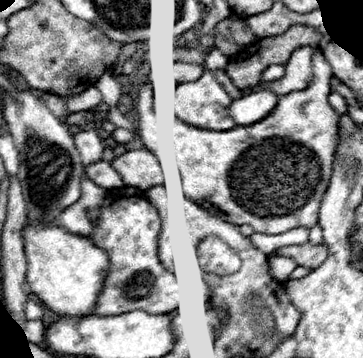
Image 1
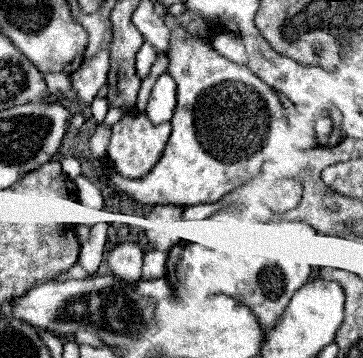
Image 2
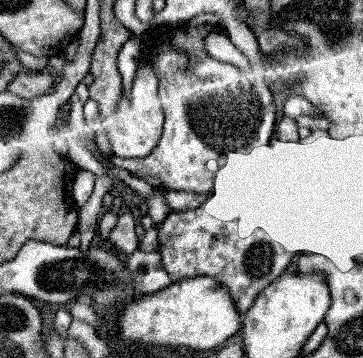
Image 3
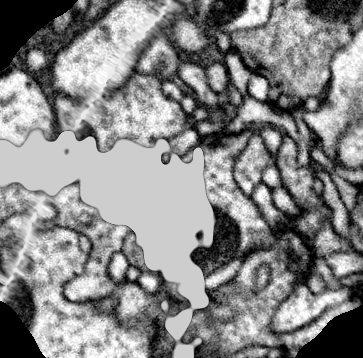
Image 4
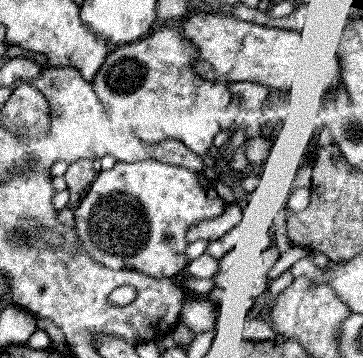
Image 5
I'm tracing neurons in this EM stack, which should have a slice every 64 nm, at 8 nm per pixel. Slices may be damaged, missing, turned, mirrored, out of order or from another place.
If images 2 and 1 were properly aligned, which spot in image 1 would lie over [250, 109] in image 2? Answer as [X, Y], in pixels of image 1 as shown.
[296, 187]

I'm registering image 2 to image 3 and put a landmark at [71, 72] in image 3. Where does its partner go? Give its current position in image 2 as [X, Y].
[86, 84]

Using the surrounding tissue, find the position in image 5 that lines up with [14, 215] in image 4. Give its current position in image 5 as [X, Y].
[43, 56]

